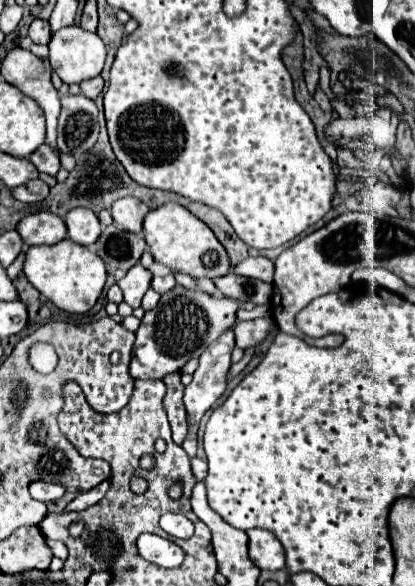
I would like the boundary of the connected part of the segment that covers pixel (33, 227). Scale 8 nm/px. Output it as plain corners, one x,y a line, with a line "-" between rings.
37,212
37,214
25,216
17,224
17,232
21,234
27,246
57,244
67,236
67,228
63,220
51,212

